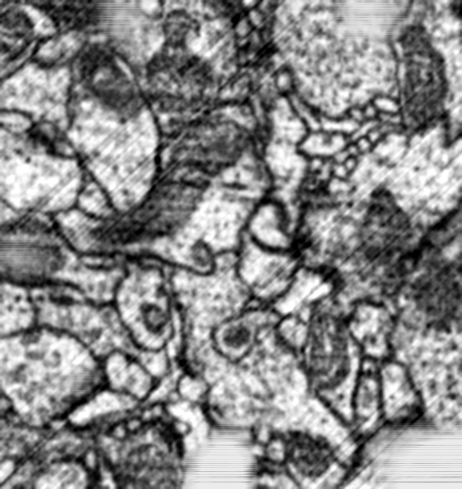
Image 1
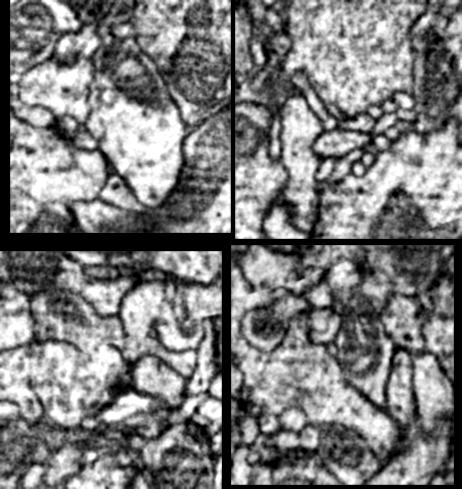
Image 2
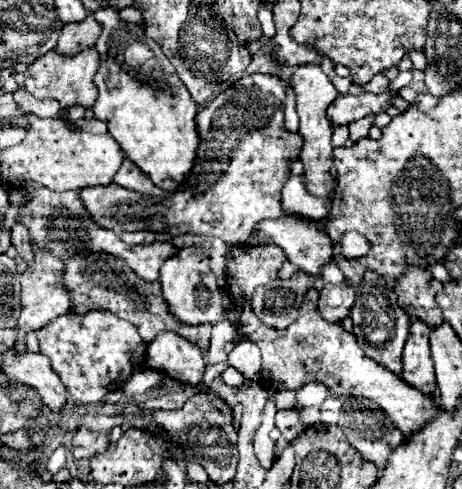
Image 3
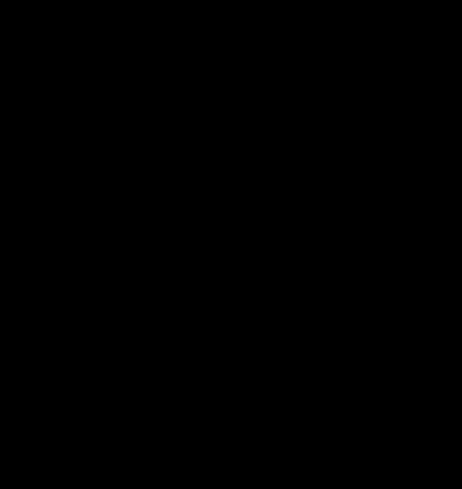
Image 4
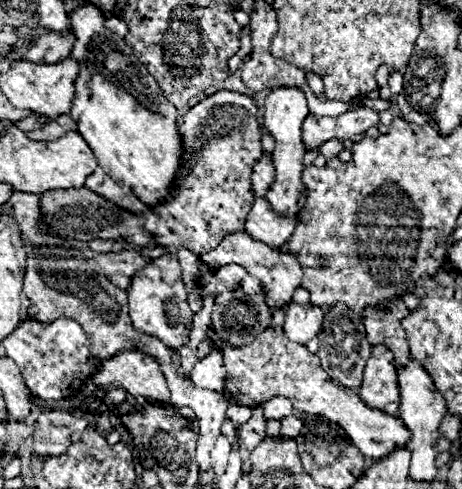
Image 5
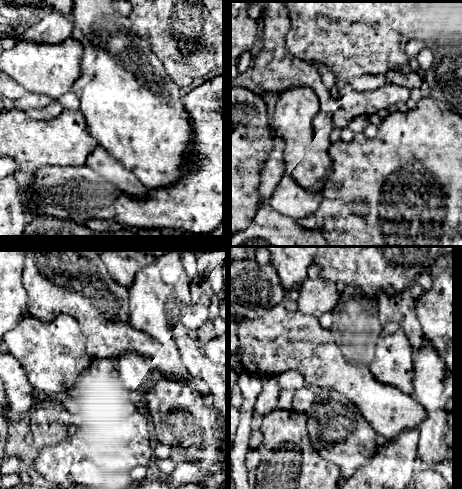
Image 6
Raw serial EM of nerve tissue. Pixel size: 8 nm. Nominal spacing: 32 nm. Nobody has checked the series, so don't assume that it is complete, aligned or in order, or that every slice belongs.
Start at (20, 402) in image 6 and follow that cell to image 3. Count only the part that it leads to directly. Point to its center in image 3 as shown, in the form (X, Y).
(33, 369)

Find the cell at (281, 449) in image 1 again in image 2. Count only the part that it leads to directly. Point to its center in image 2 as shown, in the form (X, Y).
(310, 435)

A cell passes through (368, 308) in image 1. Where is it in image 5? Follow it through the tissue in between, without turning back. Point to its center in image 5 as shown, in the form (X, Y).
(383, 328)

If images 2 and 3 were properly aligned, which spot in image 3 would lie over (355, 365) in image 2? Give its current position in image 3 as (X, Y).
(371, 335)

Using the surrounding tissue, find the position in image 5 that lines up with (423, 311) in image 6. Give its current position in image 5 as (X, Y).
(411, 335)

